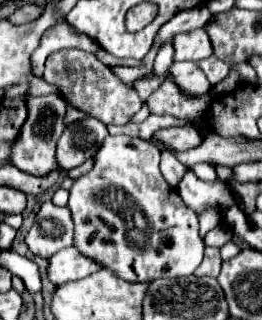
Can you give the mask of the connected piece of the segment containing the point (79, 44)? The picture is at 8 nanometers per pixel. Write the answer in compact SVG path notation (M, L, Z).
M55 24L53 28L45 30L45 34L41 38L41 46L33 52L33 72L35 72L35 76L41 76L43 64L45 64L49 54L53 54L57 50L67 50L67 48L81 48L81 50L95 52L95 50L99 50L99 44L93 38L77 32L69 24Z

